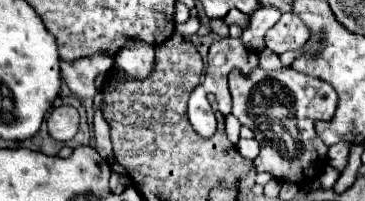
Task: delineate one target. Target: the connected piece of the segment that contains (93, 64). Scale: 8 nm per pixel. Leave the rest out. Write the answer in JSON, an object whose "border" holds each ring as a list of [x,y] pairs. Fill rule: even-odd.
{"border":[[[94,54],[94,58],[78,58],[74,62],[60,62],[62,80],[68,84],[72,94],[80,98],[94,98],[94,78],[102,72],[108,72],[112,66],[112,58],[106,54]]]}

